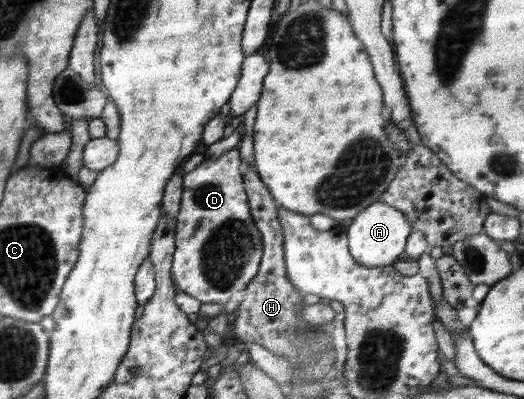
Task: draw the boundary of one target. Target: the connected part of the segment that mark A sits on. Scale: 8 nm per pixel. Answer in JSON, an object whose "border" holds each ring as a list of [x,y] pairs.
{"border":[[[374,202],[353,218],[347,227],[349,236],[349,252],[357,263],[368,267],[392,265],[404,252],[406,240],[409,240],[410,226],[404,220],[404,213],[397,207],[385,202]]]}

